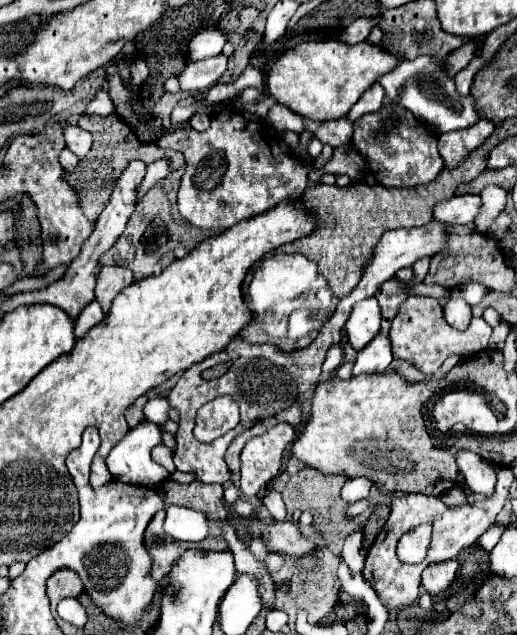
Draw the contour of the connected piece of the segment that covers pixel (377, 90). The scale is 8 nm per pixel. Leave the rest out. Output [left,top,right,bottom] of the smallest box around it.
[348,87,384,121]

